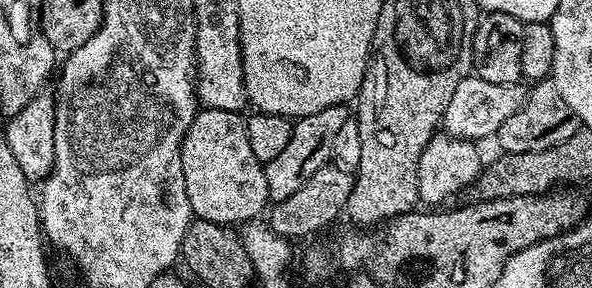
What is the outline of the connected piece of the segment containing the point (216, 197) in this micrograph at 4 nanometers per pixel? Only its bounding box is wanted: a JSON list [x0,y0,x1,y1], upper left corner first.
[181,107,270,226]

